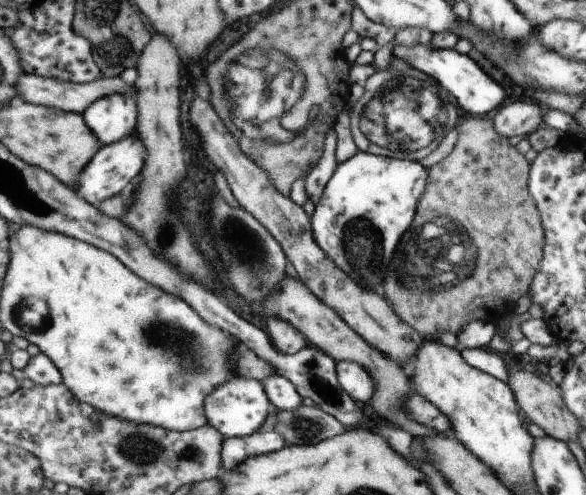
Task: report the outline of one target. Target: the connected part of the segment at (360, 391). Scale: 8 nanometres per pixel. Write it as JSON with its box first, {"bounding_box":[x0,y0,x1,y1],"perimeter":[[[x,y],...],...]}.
{"bounding_box":[334,361,373,403],"perimeter":[[[339,361],[334,367],[339,387],[356,403],[367,403],[373,395],[371,377],[357,363]]]}

